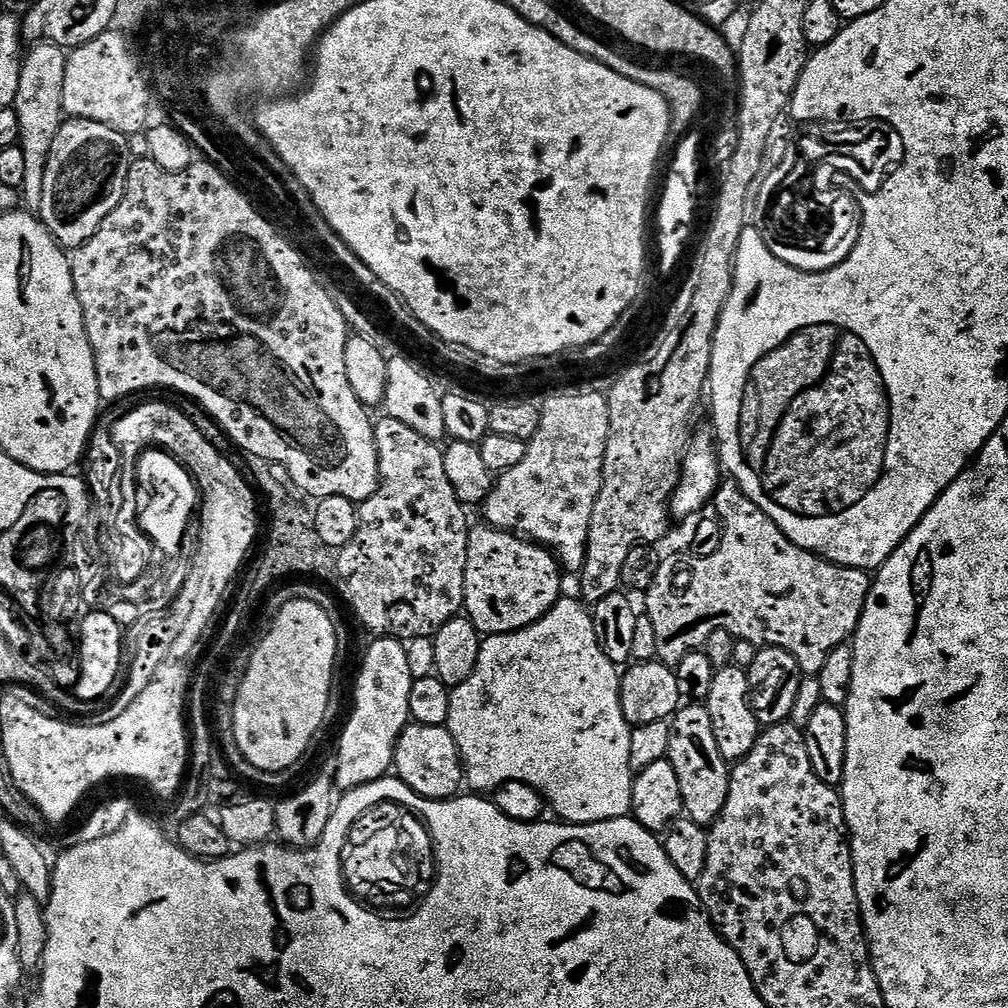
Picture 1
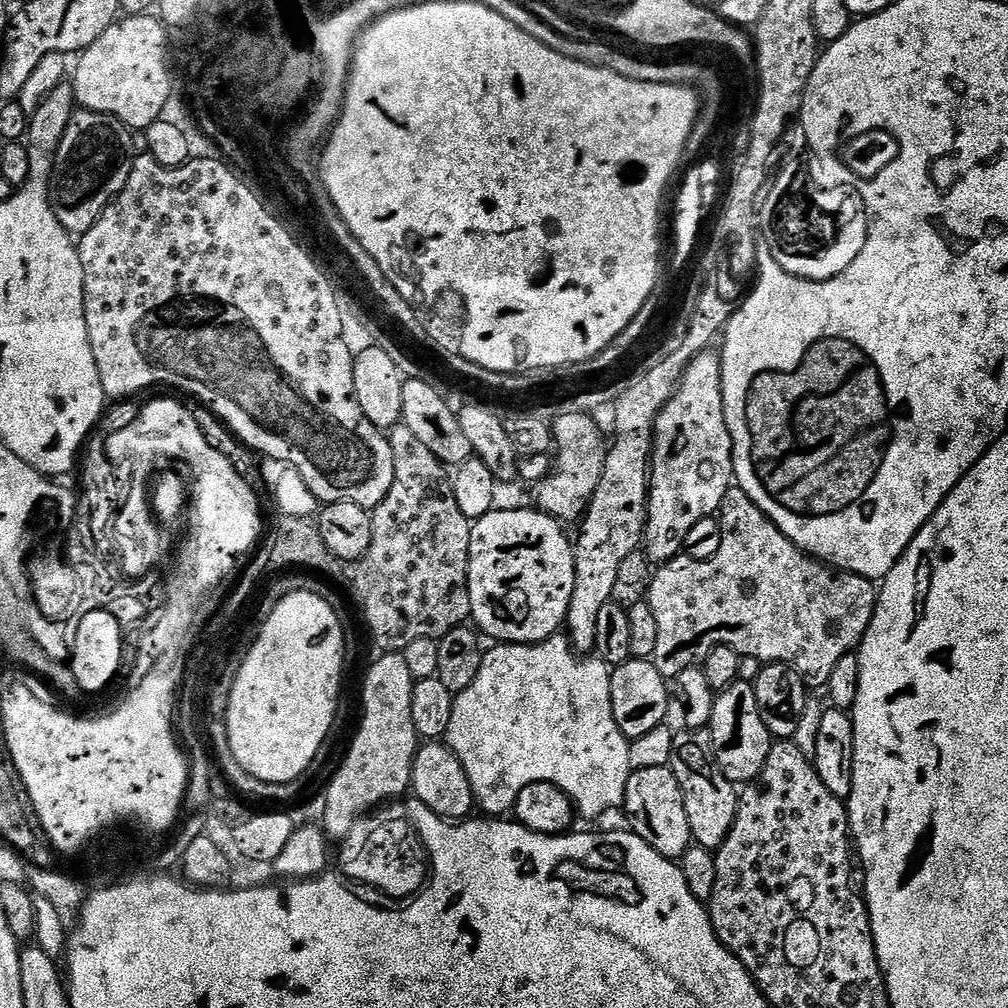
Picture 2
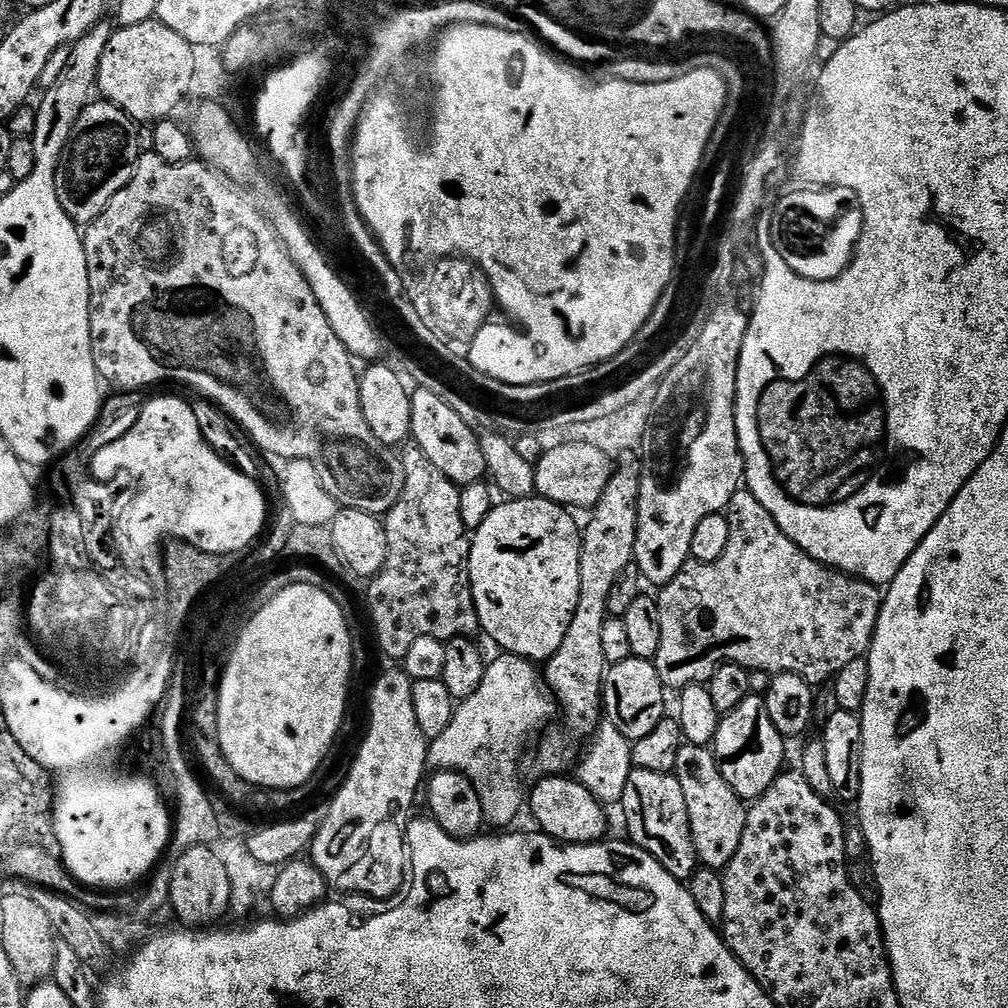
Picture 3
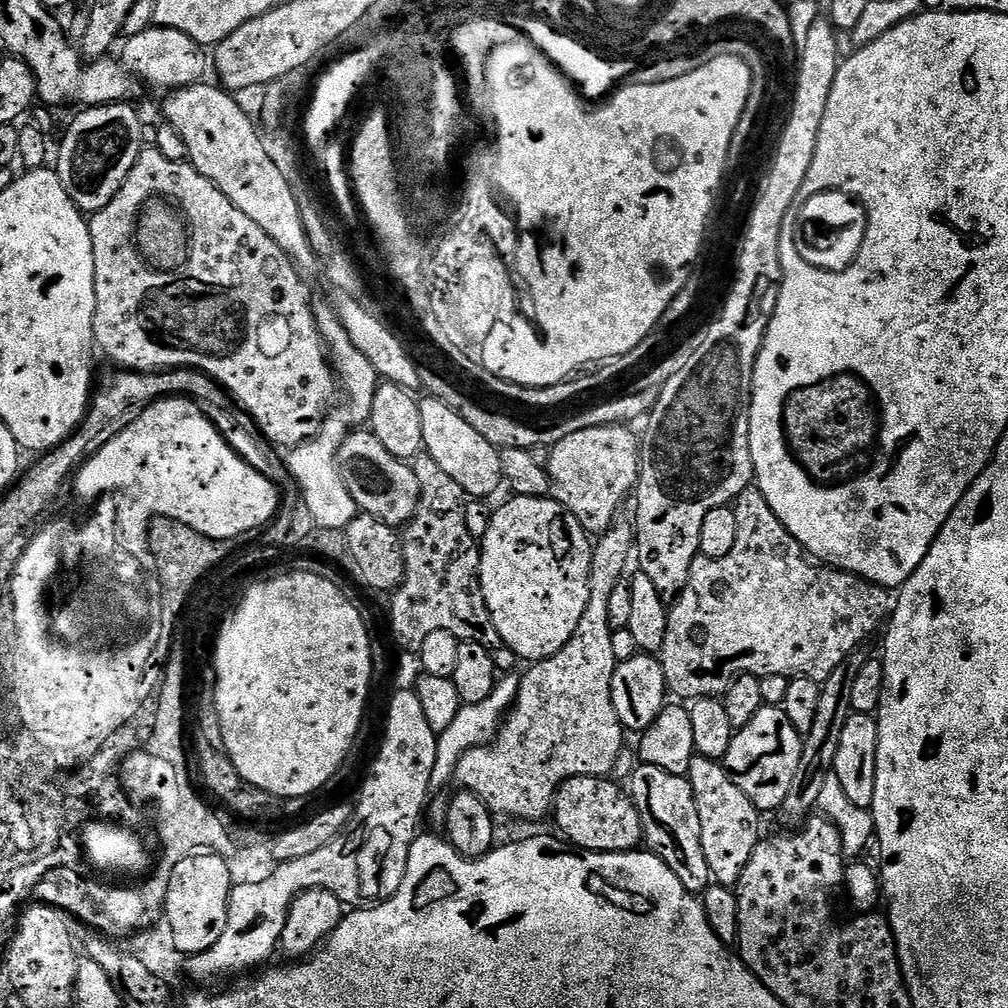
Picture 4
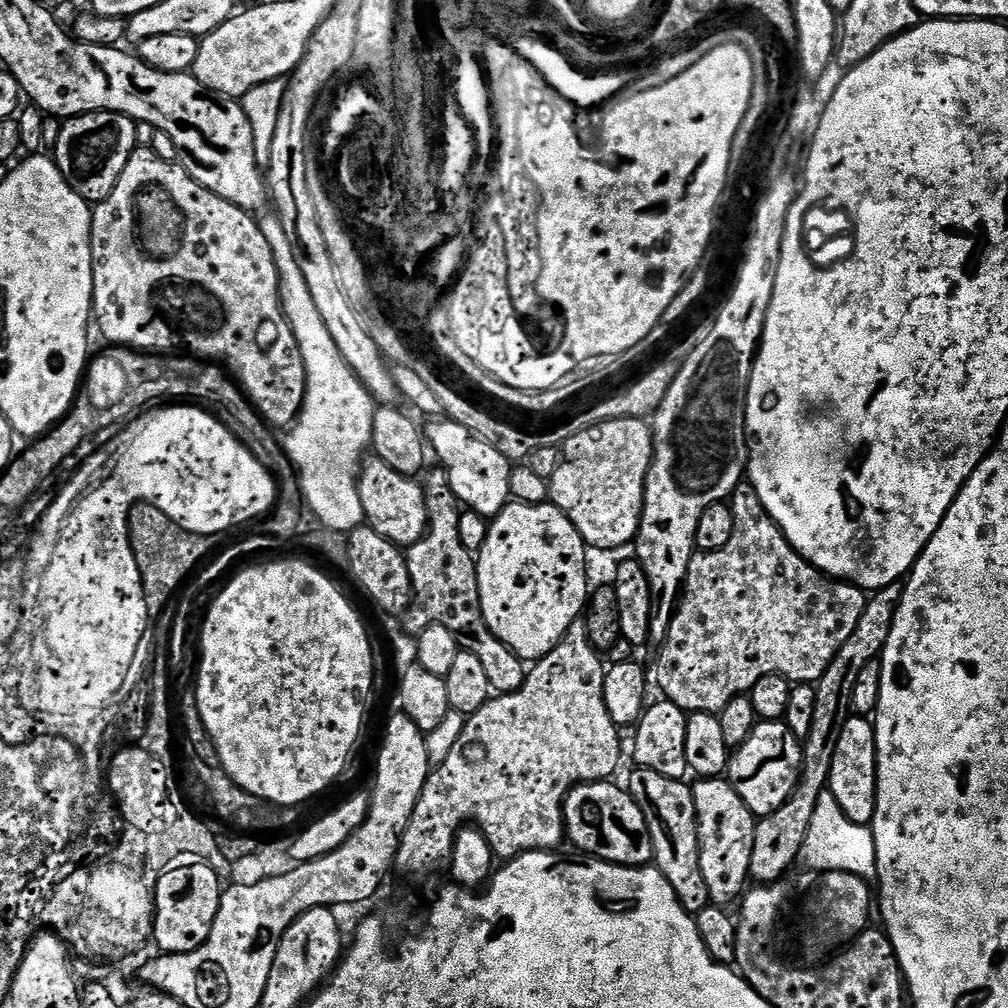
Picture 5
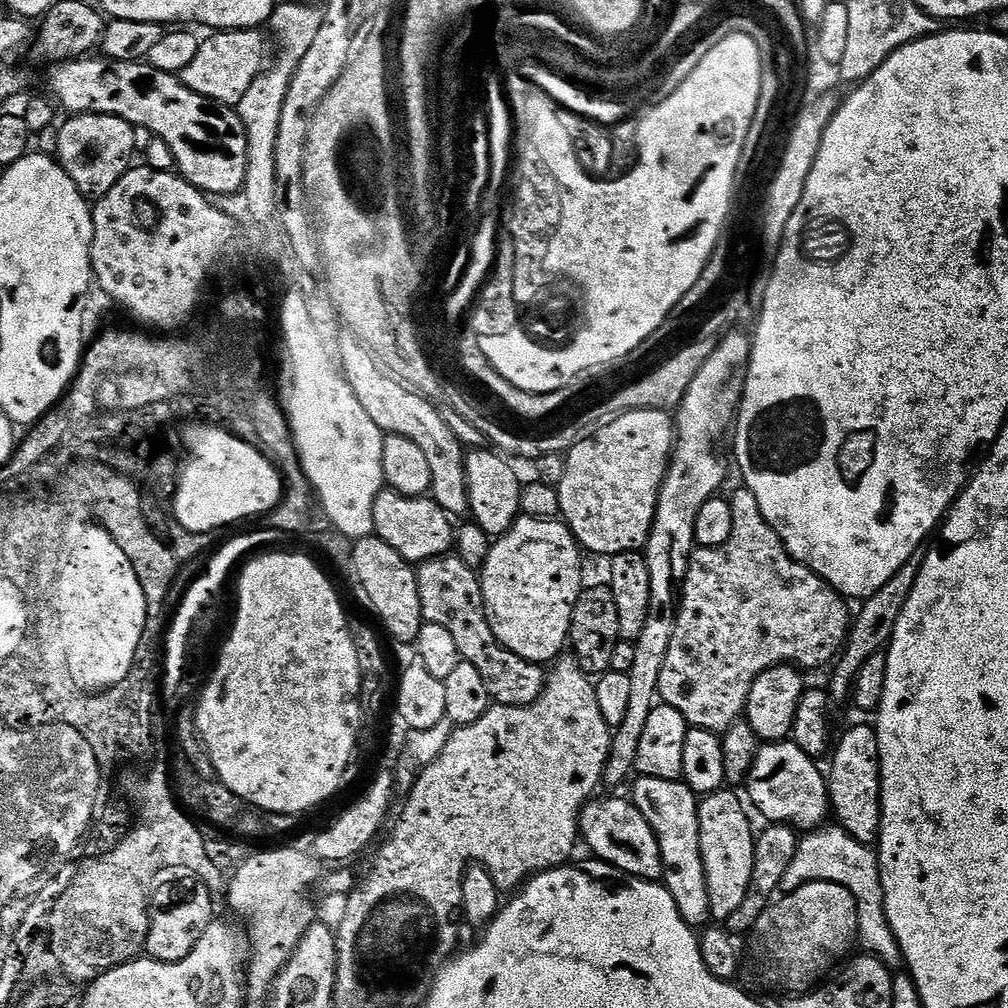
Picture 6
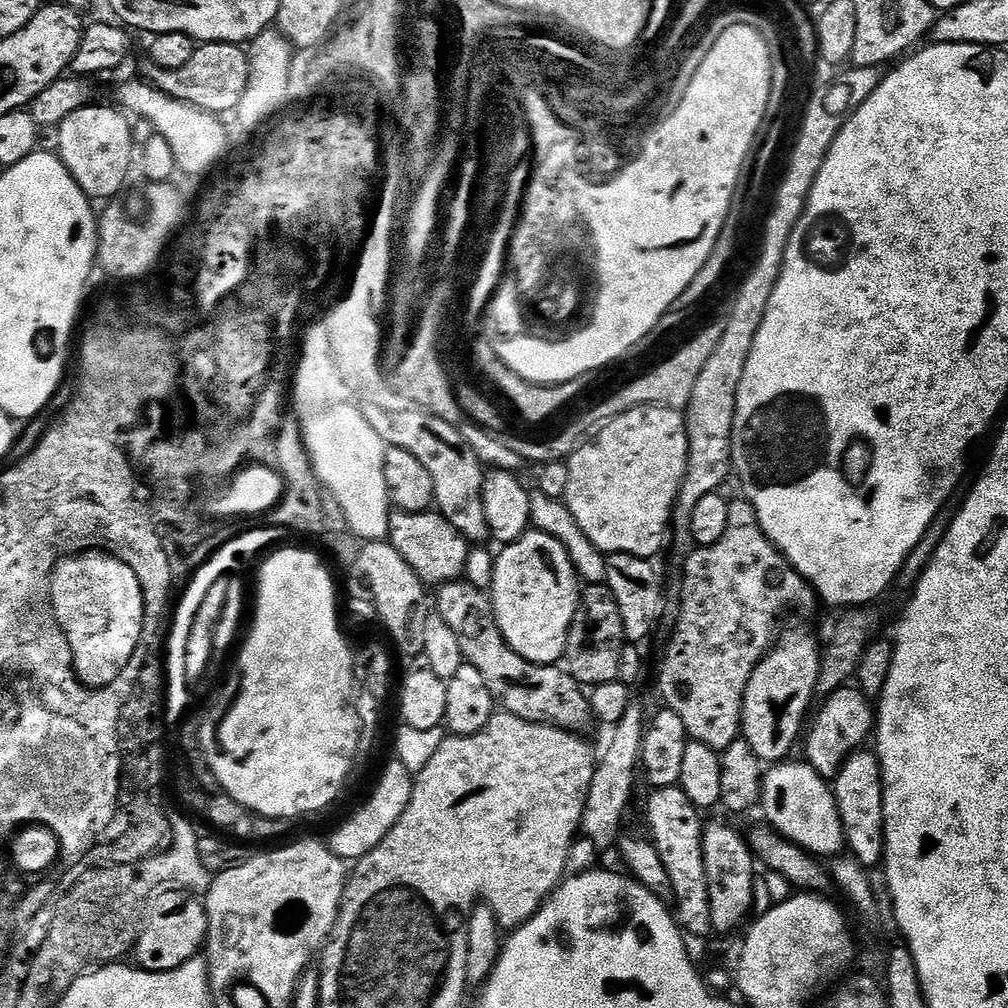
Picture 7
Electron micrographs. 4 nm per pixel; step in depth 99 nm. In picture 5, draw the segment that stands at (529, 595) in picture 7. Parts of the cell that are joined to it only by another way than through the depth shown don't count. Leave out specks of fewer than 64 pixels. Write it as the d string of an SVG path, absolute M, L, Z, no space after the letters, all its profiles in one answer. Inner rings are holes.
M509 502L500 513L491 517L485 544L476 556L480 605L486 626L521 660L535 662L550 654L577 623L590 595L588 555L589 549L574 522L551 502Z

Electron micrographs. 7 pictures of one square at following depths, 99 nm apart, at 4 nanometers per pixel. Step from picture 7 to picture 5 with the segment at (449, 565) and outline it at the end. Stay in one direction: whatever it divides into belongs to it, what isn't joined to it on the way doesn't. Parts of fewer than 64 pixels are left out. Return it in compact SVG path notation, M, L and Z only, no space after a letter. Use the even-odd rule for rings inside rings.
M379 458L371 459L365 459L359 470L359 490L367 527L382 534L382 538L397 548L407 550L428 533L424 485L419 479L398 474L398 470L386 466Z

